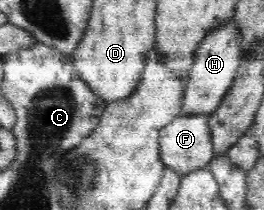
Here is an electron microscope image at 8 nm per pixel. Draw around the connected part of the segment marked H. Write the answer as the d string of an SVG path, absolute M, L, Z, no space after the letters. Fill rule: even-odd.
M235 17L212 28L194 52L193 66L188 70L181 116L209 116L219 106L236 79L241 60L241 35Z

